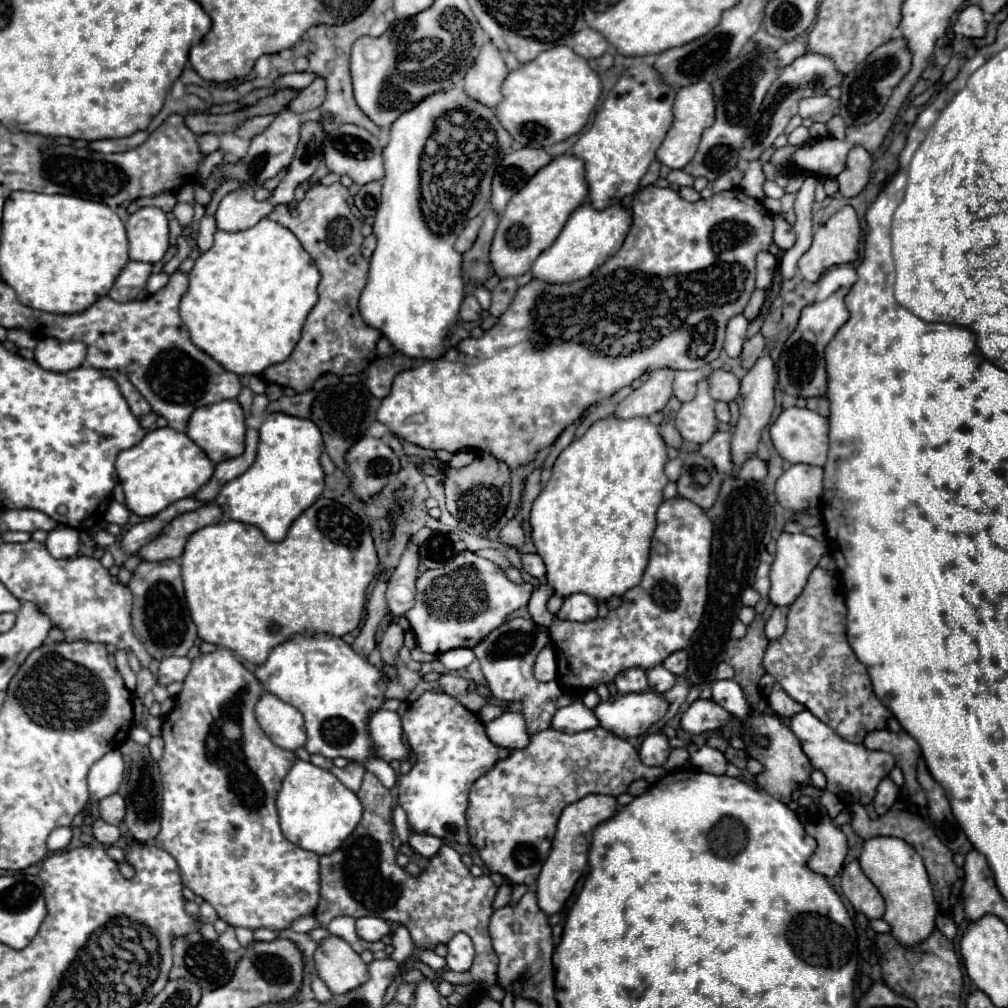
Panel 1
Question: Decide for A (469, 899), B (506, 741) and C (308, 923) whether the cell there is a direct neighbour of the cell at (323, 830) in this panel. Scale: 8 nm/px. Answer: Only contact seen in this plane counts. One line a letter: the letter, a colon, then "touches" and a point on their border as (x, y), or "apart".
A: touches (352, 830)
B: apart
C: apart

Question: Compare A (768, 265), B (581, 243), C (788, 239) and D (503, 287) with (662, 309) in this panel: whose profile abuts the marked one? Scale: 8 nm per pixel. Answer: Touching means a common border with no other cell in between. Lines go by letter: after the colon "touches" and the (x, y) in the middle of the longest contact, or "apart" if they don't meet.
A: touches (755, 266)
B: touches (598, 266)
C: touches (773, 228)
D: touches (510, 302)

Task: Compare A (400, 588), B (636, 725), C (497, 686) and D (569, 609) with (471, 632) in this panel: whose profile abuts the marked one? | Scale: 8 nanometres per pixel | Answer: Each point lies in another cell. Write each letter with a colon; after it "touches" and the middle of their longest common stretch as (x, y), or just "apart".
A: touches (415, 594)
B: apart
C: touches (492, 630)
D: apart

